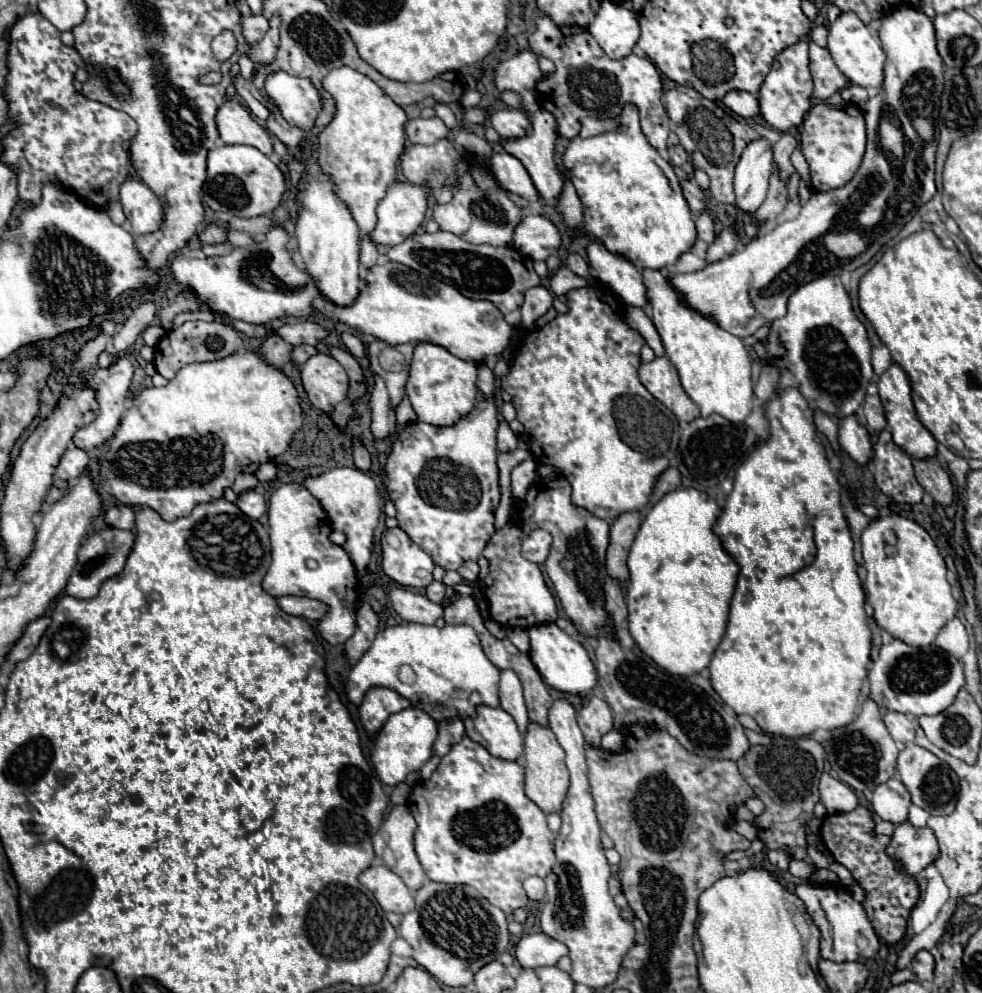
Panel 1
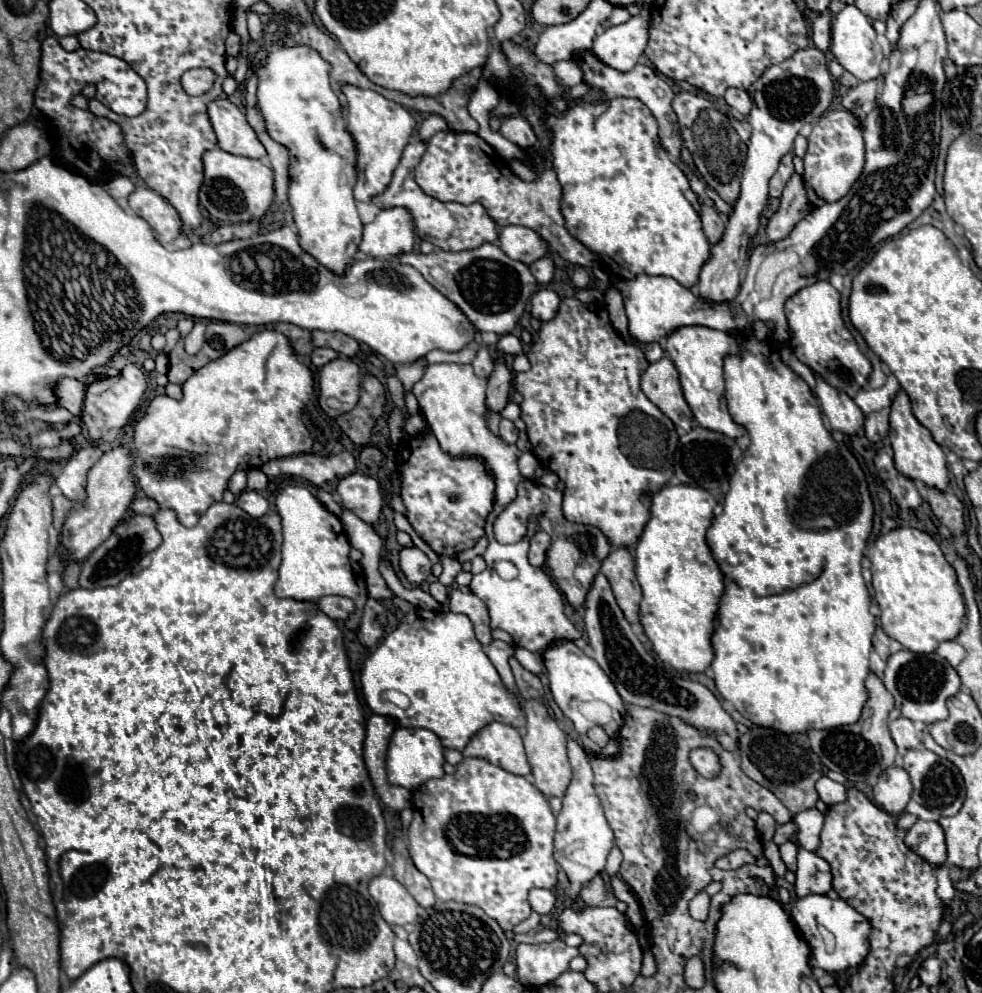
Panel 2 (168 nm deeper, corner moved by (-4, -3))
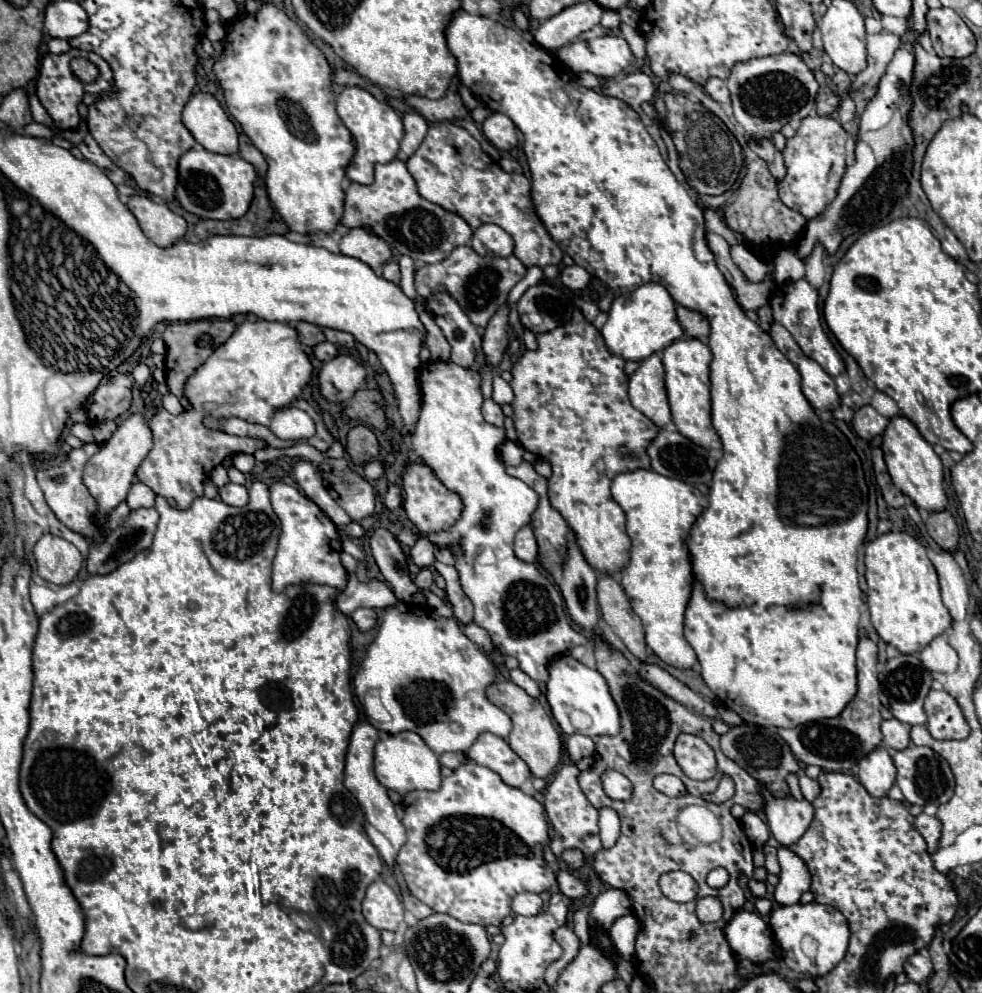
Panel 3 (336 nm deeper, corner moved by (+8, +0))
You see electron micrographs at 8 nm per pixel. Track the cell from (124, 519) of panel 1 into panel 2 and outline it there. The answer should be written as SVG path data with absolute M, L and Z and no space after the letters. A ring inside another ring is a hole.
M138 498L138 500L132 502L132 510L136 514L142 514L142 516L152 516L158 510L158 506L150 498Z

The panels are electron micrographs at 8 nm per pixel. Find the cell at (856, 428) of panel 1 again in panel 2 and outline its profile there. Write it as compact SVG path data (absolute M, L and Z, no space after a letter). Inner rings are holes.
M816 376L816 396L820 398L820 406L822 406L824 414L828 416L832 430L848 434L848 436L858 434L858 430L864 426L864 414L854 404L852 398L848 398L846 394L828 386L818 376Z

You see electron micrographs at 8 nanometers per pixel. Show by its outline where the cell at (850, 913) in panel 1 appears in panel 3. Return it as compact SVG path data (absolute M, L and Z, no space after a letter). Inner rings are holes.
M808 903L808 905L792 905L792 907L778 907L776 911L770 913L770 927L774 933L774 939L780 947L780 957L782 961L794 971L794 973L806 973L806 975L826 975L828 971L832 971L836 967L836 963L840 963L846 955L846 947L848 947L848 921L844 919L844 915L840 915L840 911L836 911L834 907L828 905L820 905L820 903ZM804 935L810 935L816 939L818 943L818 951L812 959L808 959L802 949L800 949L800 941Z

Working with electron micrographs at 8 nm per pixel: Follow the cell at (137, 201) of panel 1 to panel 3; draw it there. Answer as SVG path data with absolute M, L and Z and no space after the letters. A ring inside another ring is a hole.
M134 195L126 205L154 245L170 247L184 237L186 221L166 205L154 203L148 195Z

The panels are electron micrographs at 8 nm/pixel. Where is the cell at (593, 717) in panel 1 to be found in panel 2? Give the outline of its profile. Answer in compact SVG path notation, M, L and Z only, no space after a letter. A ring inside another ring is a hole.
M594 726L594 728L590 728L590 730L588 730L588 738L590 738L592 742L596 742L600 748L604 748L604 746L608 744L608 740L610 740L610 736L604 732L602 726Z

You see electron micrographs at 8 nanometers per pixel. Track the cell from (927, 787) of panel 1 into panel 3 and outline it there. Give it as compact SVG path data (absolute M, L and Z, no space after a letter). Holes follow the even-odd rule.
M910 745L904 751L898 751L894 755L894 765L898 769L896 775L896 783L904 793L904 799L908 803L916 803L916 805L926 805L926 803L934 803L934 805L942 805L946 803L952 795L954 795L954 775L948 767L948 761L942 759L936 751L932 751L930 747L916 747Z

